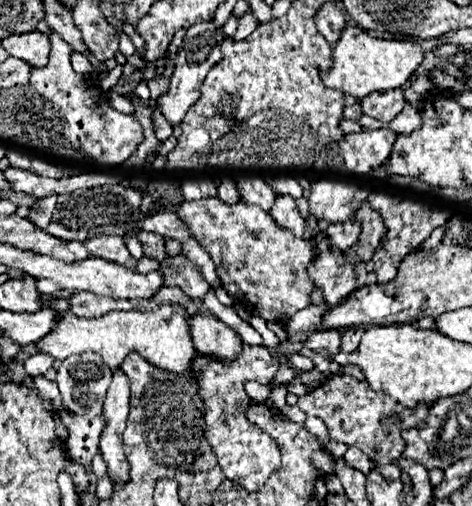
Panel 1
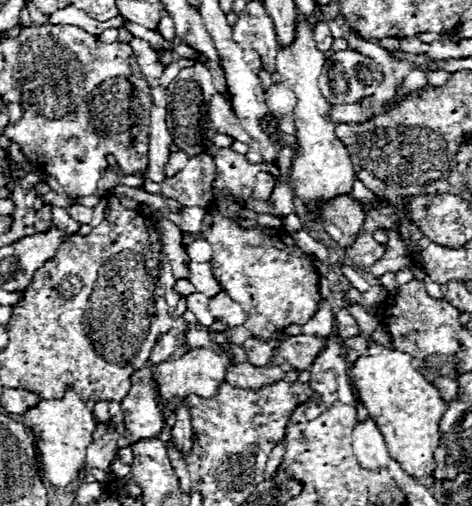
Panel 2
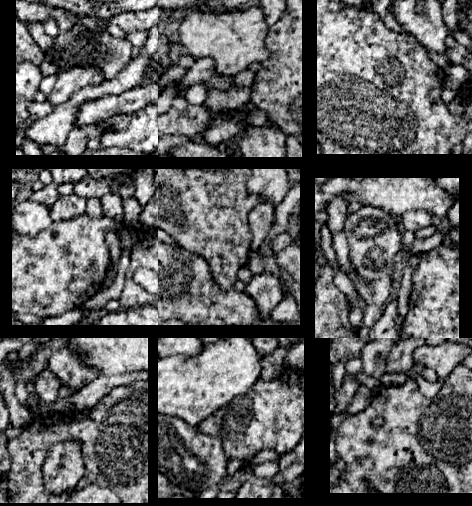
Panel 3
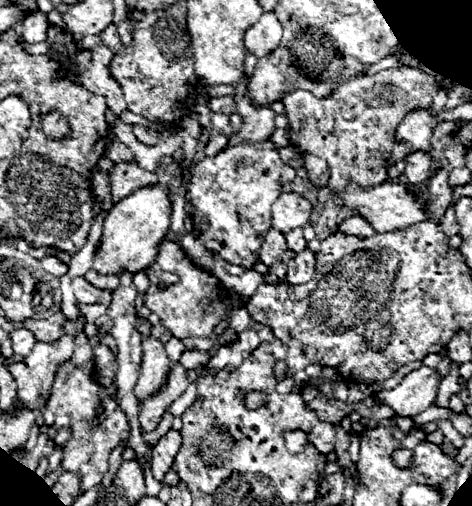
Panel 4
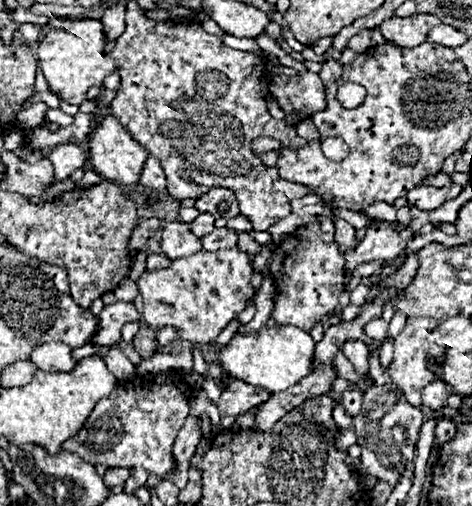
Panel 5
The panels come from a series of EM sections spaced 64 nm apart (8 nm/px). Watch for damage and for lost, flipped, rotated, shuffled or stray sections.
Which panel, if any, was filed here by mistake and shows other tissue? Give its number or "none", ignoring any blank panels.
none

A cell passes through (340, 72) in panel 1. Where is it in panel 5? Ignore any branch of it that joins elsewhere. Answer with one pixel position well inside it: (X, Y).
(73, 64)

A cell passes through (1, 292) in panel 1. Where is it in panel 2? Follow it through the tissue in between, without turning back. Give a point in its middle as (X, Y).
(253, 29)

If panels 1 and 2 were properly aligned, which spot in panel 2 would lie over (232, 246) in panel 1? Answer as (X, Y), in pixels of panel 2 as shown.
(245, 244)

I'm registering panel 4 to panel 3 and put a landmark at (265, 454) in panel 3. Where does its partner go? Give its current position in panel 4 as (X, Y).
(126, 40)

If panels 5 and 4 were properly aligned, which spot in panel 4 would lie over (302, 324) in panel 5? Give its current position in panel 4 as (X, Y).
(152, 266)

